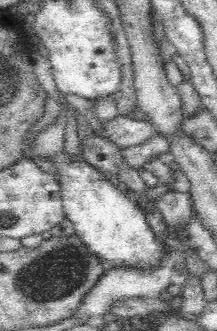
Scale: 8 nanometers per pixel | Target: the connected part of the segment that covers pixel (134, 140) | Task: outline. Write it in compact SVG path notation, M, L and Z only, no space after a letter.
M118 114L104 128L105 134L120 150L141 145L155 136L150 123L142 120L141 116L129 119L125 115Z

